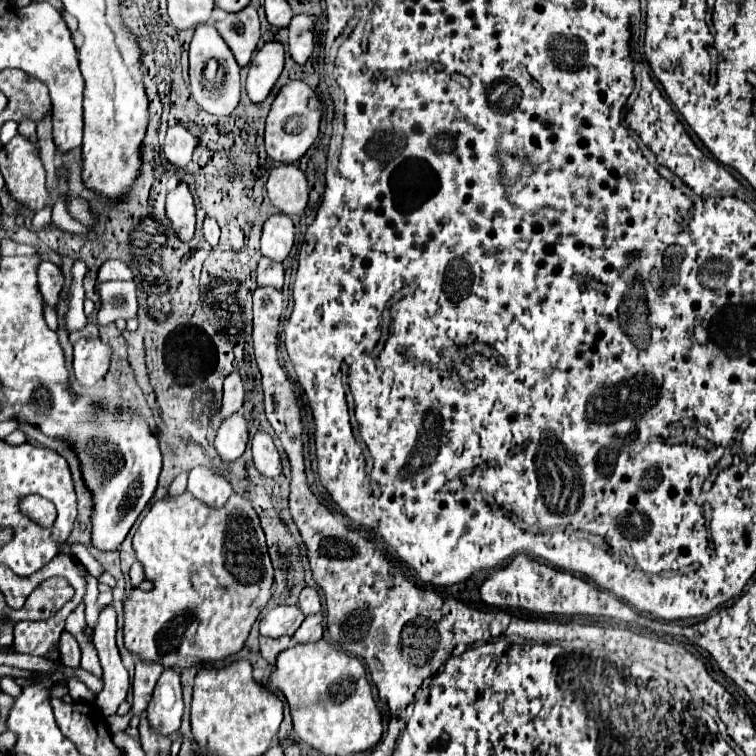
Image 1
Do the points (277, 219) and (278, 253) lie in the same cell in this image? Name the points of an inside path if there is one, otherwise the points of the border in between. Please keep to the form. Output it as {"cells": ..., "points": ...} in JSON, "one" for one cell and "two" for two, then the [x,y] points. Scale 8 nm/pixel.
{"cells":"one","points":[[278,236]]}

